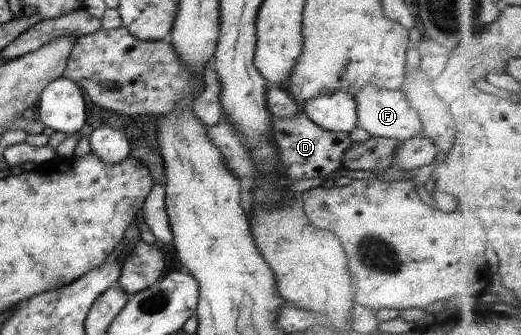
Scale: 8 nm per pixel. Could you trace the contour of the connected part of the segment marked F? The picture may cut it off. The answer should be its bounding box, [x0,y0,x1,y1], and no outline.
[354,84,422,142]

